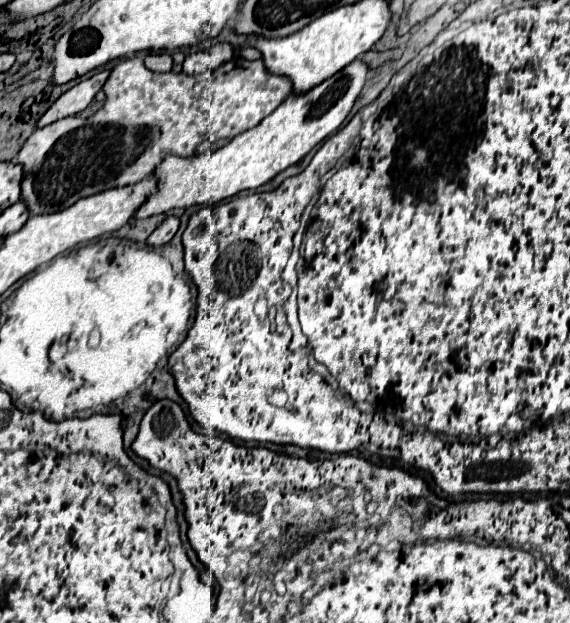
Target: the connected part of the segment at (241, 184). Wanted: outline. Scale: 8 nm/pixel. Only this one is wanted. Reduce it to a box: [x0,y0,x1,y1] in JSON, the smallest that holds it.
[136,60,370,218]

